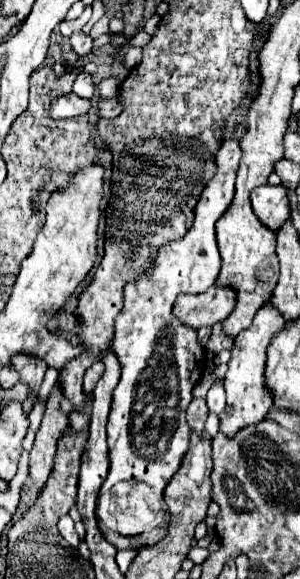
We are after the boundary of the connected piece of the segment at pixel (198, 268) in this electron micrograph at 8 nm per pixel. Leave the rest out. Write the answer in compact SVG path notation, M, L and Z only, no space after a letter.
M223 139L219 151L215 153L217 173L205 185L197 205L195 205L195 221L191 229L179 241L169 241L165 247L159 247L159 253L153 265L133 283L125 285L125 305L115 319L115 335L111 339L111 351L121 363L121 379L113 391L113 403L107 423L107 445L109 445L109 475L103 483L103 489L113 487L119 481L139 479L153 487L153 491L161 497L167 481L177 473L183 455L189 447L189 425L185 421L185 409L193 399L191 391L199 377L205 371L205 347L197 341L197 331L187 329L187 325L179 325L173 317L173 303L179 293L203 293L207 291L219 275L221 257L215 241L215 221L227 211L231 205L231 197L235 193L235 173L241 159L241 147L235 139Z

